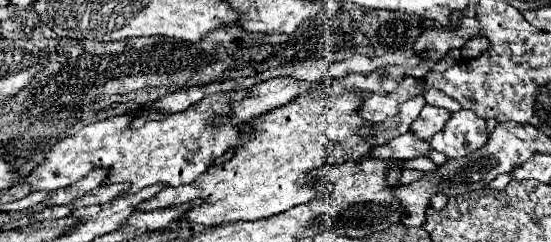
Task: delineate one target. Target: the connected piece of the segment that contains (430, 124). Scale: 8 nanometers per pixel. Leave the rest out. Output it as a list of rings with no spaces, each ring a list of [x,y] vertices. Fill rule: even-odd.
[[[425,105],[421,115],[415,119],[415,123],[411,123],[409,131],[421,139],[421,141],[429,141],[437,131],[443,129],[445,121],[451,117],[449,111],[441,109],[441,107],[431,107],[431,105]]]

